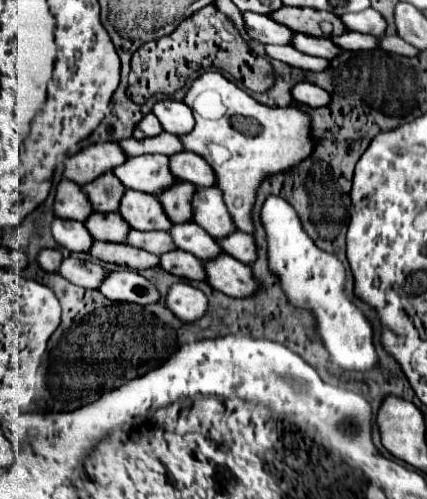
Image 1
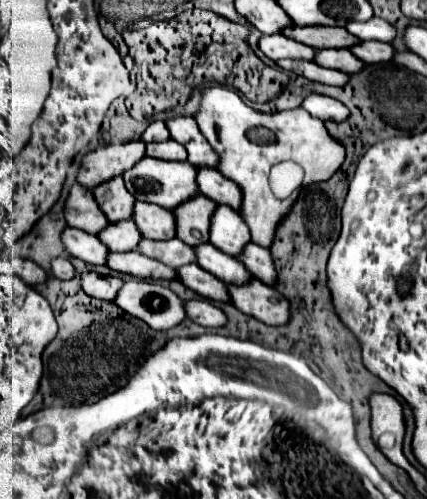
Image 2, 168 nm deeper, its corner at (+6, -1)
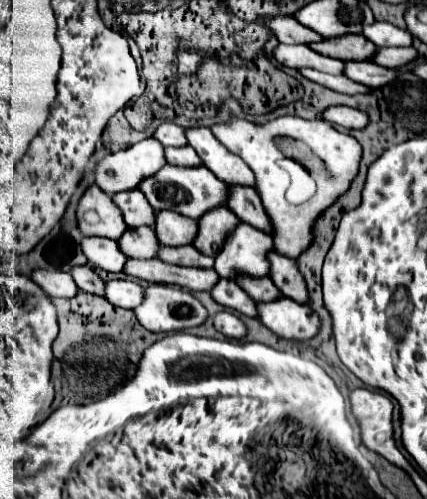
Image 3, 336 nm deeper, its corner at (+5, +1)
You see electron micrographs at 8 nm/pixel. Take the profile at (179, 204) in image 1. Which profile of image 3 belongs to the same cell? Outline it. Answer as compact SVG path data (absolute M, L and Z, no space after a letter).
M216 206L216 210L208 210L204 218L198 222L198 234L194 238L194 248L198 248L206 256L216 256L222 248L224 238L240 220L228 206Z

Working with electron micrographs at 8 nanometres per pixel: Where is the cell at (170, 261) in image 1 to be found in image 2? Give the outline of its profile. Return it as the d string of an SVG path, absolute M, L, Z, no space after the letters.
M187 264L183 268L177 270L181 282L191 288L193 292L197 292L199 296L207 298L207 300L215 300L215 302L231 302L229 290L225 288L225 284L213 276L207 274L203 268L199 268L197 264Z

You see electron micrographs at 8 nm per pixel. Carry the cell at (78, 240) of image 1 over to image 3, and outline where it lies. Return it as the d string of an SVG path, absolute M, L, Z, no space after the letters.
M86 236L82 242L84 256L88 262L96 268L102 268L106 272L122 272L126 256L120 252L118 244L110 238L94 238Z

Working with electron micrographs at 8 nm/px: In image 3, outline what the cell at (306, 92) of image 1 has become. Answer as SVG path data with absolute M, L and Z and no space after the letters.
M328 106L322 112L322 120L328 120L332 124L340 124L344 128L364 128L368 124L368 114L360 112L350 106Z

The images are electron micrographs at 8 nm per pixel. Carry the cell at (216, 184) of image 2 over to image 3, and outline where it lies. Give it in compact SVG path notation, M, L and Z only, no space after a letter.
M240 184L228 186L228 208L242 220L248 222L250 226L256 226L258 230L272 232L270 220L262 208L260 196L254 188L246 188Z

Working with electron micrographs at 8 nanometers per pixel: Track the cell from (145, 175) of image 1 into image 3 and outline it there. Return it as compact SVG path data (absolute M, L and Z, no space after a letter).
M166 164L154 176L144 178L138 188L148 198L154 210L166 208L194 220L198 220L206 210L226 204L226 192L228 192L228 184L220 182L206 166L186 168L186 166L172 166L172 164Z

